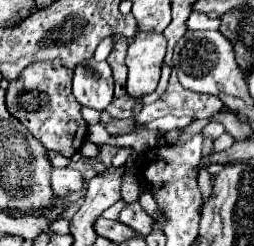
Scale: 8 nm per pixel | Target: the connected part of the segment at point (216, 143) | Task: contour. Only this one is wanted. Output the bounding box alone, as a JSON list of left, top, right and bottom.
[213,133,235,153]

